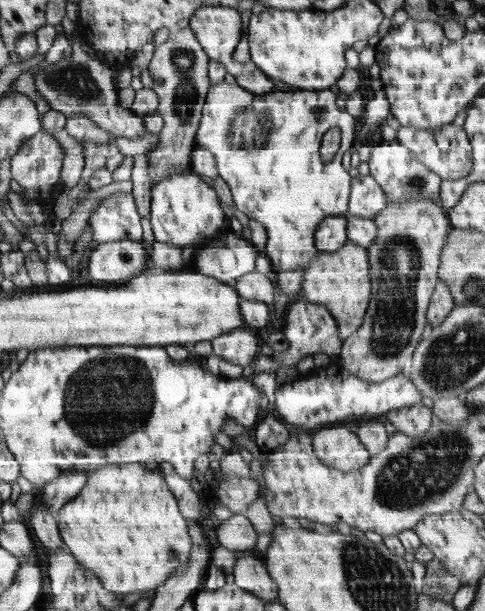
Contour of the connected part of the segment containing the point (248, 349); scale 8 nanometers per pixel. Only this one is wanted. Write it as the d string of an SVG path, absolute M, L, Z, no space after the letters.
M244 329L220 336L212 340L212 345L214 354L244 367L253 363L260 354L261 339Z

